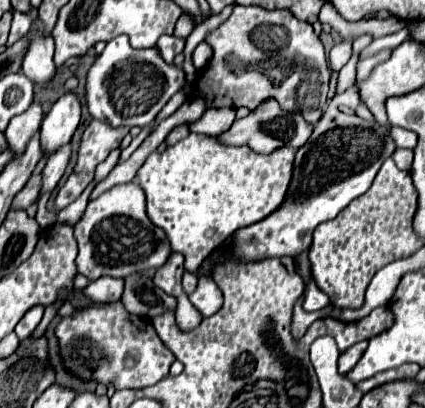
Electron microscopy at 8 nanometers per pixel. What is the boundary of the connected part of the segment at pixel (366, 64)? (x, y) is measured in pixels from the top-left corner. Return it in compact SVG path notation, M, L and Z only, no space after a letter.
M380 51L380 53L376 53L376 55L370 55L370 57L366 57L366 59L362 59L360 63L358 63L358 81L362 81L362 79L366 79L370 73L372 73L372 69L378 65L378 63L382 63L382 61L386 61L389 59L391 55L391 51Z

